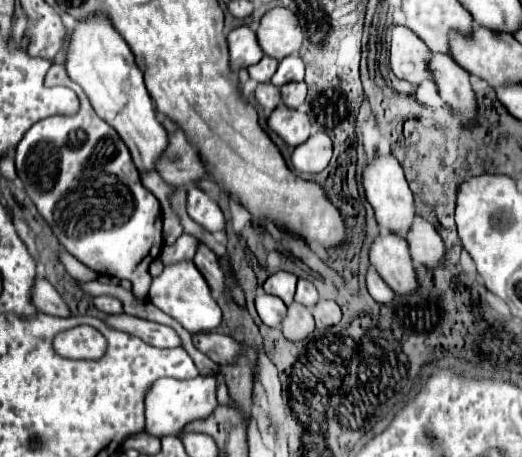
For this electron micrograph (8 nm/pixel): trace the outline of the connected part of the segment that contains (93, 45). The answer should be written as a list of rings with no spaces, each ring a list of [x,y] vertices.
[[[91,18],[75,26],[67,46],[67,72],[87,92],[95,112],[119,132],[137,170],[141,174],[157,172],[157,162],[169,146],[169,134],[155,116],[155,104],[143,84],[143,72],[135,62],[135,54],[107,18]]]

